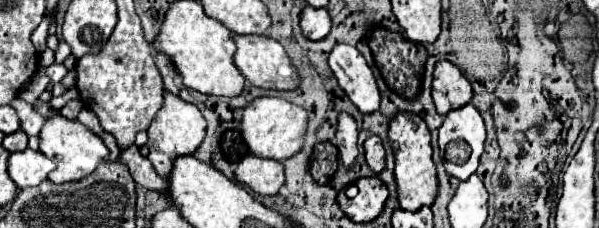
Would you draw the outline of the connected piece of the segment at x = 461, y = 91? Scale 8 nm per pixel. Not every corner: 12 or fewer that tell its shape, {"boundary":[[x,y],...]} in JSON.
{"boundary":[[452,62],[434,68],[438,114],[472,100],[472,86]]}

